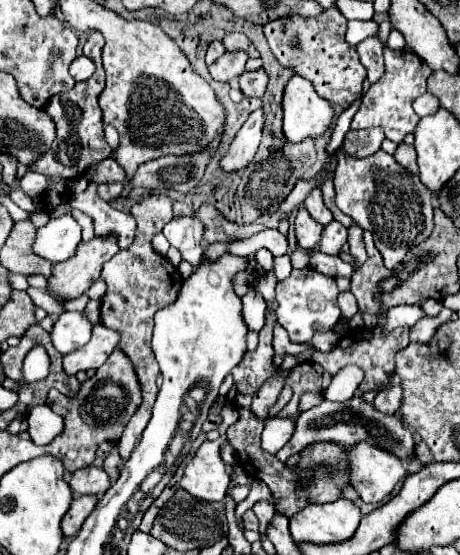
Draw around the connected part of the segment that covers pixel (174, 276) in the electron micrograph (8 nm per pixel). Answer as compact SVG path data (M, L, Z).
M152 194L148 198L144 198L142 202L132 206L132 216L138 222L138 230L136 230L136 238L132 242L132 246L128 250L120 250L112 260L108 260L104 264L102 270L102 278L108 286L104 298L102 298L102 324L108 328L116 328L122 332L122 342L120 348L122 352L130 358L130 362L134 364L134 370L140 378L142 384L142 406L136 410L136 414L130 418L130 422L126 424L126 430L118 442L120 446L120 456L126 460L130 456L130 452L134 450L140 434L144 432L144 426L148 426L148 418L152 416L152 406L156 402L156 394L158 394L158 386L156 386L156 378L160 374L158 366L156 366L156 358L152 354L150 348L150 340L152 340L152 316L168 306L180 286L182 286L182 276L180 272L164 258L160 256L154 248L152 248L152 237L154 234L160 233L165 224L168 224L174 214L172 214L172 198L168 198L166 194Z

